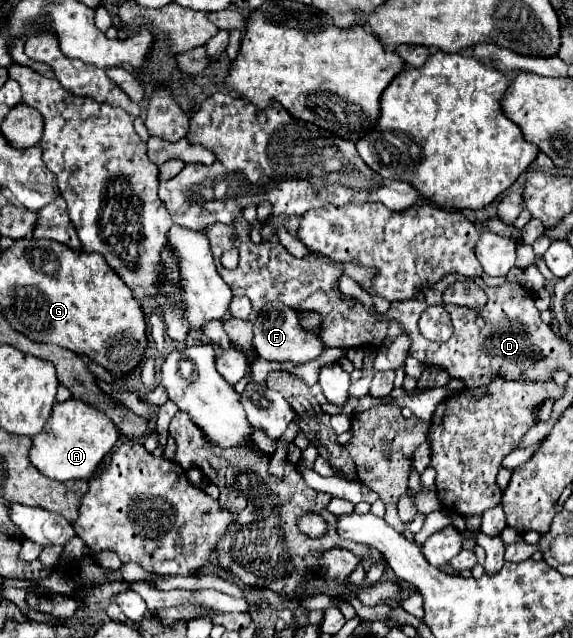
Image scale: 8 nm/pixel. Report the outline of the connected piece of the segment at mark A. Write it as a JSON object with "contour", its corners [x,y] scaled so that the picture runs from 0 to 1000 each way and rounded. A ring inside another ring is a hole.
{"contour":[[[119,625],[112,632],[94,635],[84,663],[77,666],[77,676],[56,685],[52,723],[73,745],[94,754],[157,751],[178,719],[195,707],[202,691],[206,672],[178,644],[136,625]]]}

